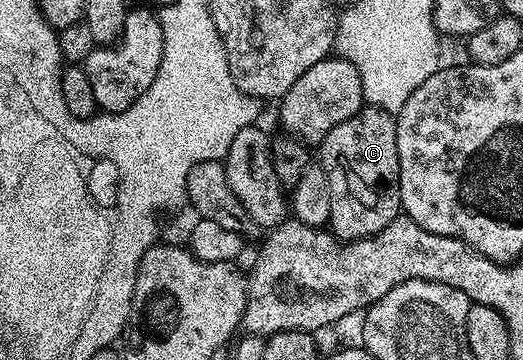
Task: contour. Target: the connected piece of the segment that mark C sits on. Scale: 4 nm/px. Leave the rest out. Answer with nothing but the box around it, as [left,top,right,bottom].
[318,105,401,239]

